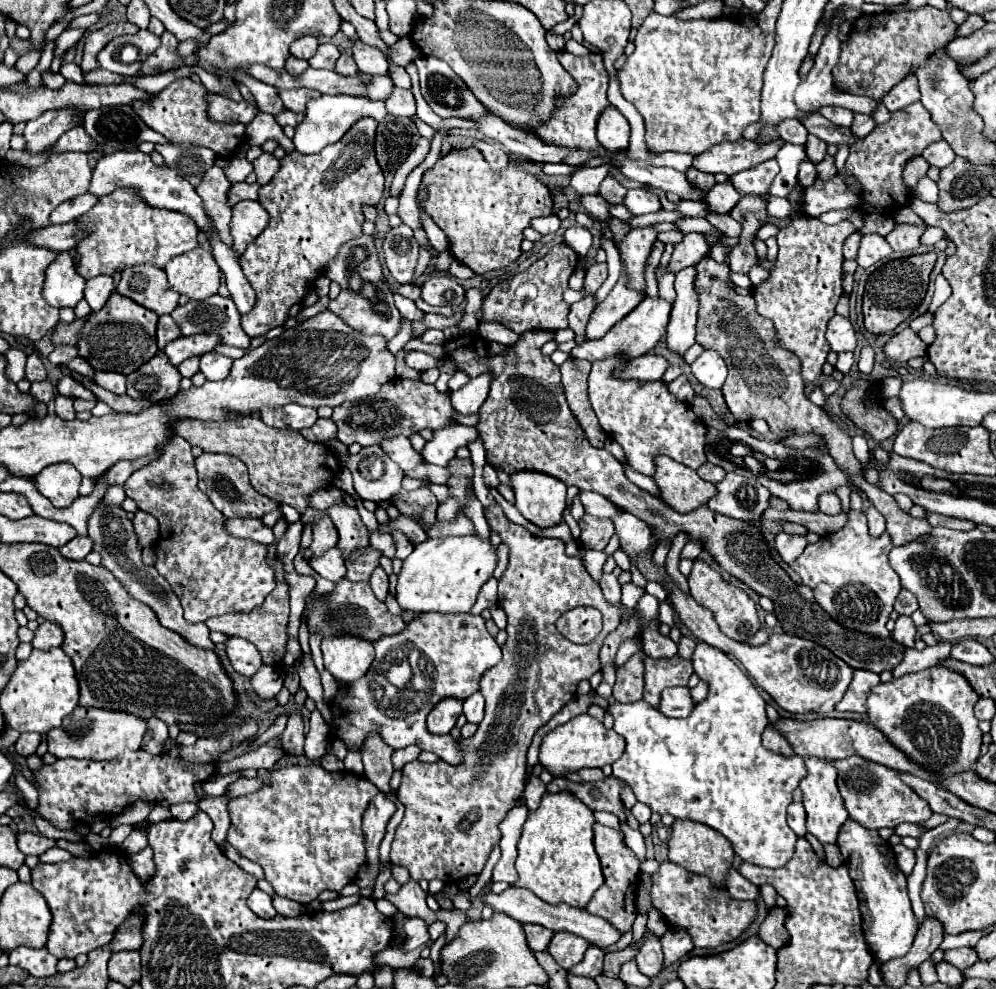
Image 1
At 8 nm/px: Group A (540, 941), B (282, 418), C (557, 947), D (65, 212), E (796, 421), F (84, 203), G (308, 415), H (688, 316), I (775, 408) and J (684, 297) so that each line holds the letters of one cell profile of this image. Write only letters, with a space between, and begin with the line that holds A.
A
B G
C
D F
E I
H J

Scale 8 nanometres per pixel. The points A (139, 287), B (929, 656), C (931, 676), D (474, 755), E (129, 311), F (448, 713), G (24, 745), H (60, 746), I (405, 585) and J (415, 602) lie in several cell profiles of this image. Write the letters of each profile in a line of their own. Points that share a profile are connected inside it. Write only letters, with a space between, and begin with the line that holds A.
A
B
C
D
E
F
G
H
I J

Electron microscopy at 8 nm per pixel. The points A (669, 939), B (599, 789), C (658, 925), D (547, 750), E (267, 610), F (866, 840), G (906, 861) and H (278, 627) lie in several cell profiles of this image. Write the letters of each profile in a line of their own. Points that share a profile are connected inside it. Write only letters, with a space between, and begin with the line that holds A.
A
B
C
D
E H
F
G

